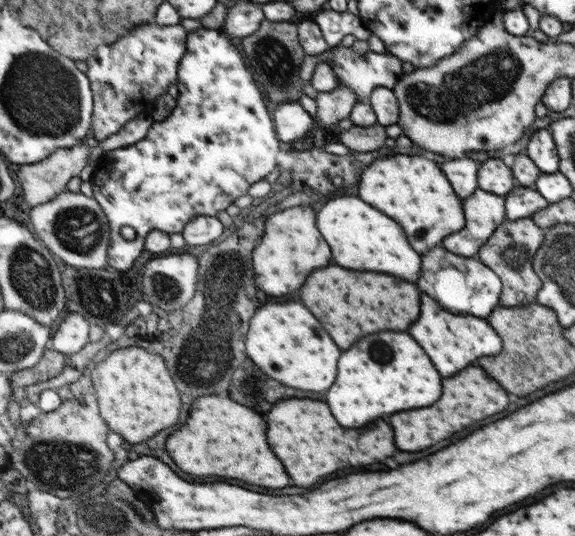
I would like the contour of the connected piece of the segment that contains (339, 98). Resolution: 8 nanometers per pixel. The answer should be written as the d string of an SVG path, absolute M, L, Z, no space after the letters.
M339 84L331 92L319 92L316 98L318 109L316 117L319 121L319 124L316 125L316 136L329 132L327 129L330 130L341 119L350 117L351 110L357 101L357 94L353 90L349 90L346 85Z

